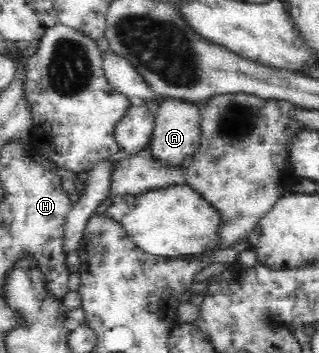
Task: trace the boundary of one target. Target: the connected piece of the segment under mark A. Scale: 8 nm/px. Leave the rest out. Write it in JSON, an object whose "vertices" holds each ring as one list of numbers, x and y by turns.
{"vertices":[[168,97,158,106,158,114,155,115,155,124,151,139,149,140,151,156,175,165,186,163,190,156,196,152,201,142,201,108,198,102,186,101,186,99]]}

